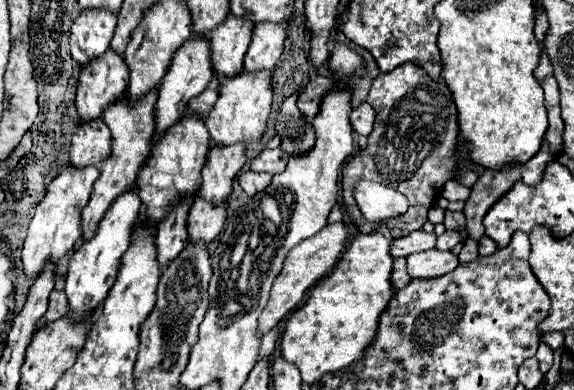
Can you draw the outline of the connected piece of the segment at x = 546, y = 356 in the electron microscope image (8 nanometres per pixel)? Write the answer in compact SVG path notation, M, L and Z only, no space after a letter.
M540 342L540 346L538 346L538 352L536 352L536 358L538 358L538 362L540 362L540 370L542 370L542 374L546 374L548 370L550 370L550 366L552 366L552 348L546 344L546 342Z

